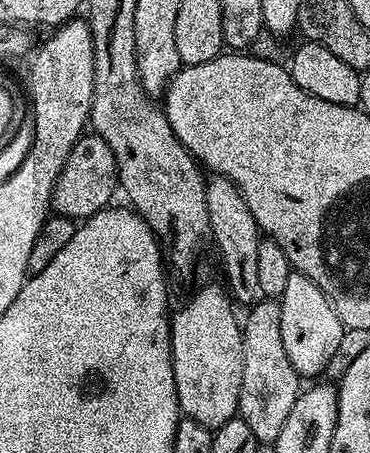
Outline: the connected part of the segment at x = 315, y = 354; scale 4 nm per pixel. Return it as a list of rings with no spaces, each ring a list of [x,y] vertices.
[[[290,272],[279,302],[280,328],[288,360],[298,376],[313,377],[324,369],[340,347],[345,333],[344,323],[322,290],[300,272]]]

